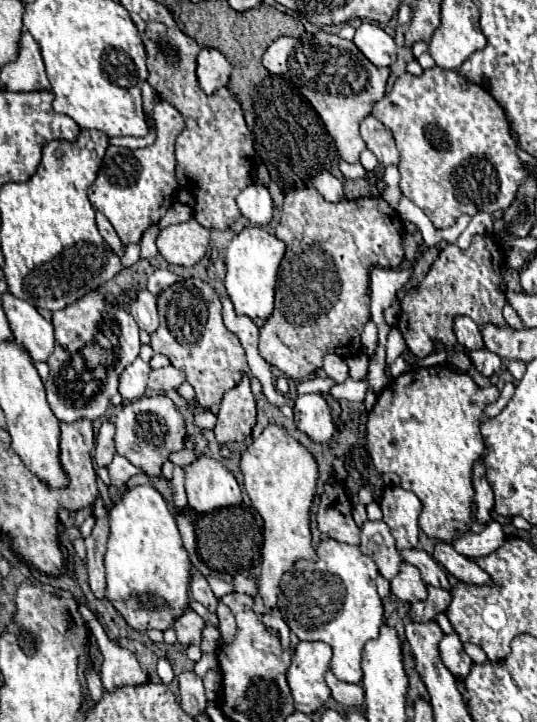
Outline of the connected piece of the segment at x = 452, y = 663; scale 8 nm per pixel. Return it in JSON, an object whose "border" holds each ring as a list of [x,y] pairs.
{"border":[[[456,633],[444,635],[444,639],[440,641],[440,657],[442,657],[444,665],[456,677],[466,679],[466,675],[470,673],[470,667],[472,667],[472,659],[466,655],[464,645],[462,645],[462,641],[460,641],[460,637]]]}

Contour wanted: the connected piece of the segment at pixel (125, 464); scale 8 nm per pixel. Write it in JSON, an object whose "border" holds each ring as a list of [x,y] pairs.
{"border":[[[116,455],[112,459],[112,463],[108,465],[108,473],[110,473],[110,481],[114,487],[122,487],[130,477],[134,477],[136,473],[140,473],[138,467],[134,467],[128,459]]]}

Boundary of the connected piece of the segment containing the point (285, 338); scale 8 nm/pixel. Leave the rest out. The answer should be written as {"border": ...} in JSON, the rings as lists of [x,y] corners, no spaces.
{"border":[[[312,186],[298,188],[296,191],[290,191],[284,197],[284,205],[280,211],[280,223],[276,227],[276,237],[282,239],[288,245],[288,253],[284,255],[282,263],[280,263],[280,271],[278,271],[278,285],[276,285],[276,301],[274,301],[274,311],[272,315],[266,319],[266,323],[260,329],[260,355],[272,363],[274,367],[278,367],[286,377],[290,379],[304,379],[316,371],[322,369],[322,359],[326,353],[336,353],[340,357],[350,357],[362,351],[362,341],[360,341],[360,333],[364,329],[364,325],[370,321],[370,297],[368,297],[368,285],[370,285],[370,269],[380,265],[384,269],[398,269],[398,265],[404,261],[404,251],[402,251],[402,237],[404,237],[404,227],[398,219],[398,215],[390,209],[388,211],[388,203],[380,197],[360,197],[360,199],[350,199],[346,203],[330,203],[326,201],[318,191]]]}

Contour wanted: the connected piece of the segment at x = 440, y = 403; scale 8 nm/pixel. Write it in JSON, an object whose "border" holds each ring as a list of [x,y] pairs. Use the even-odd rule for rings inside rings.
{"border":[[[430,367],[412,369],[400,375],[392,385],[384,387],[378,395],[376,407],[368,415],[366,439],[372,463],[378,473],[396,473],[400,477],[400,487],[412,491],[424,505],[420,515],[420,529],[440,541],[456,541],[468,531],[474,515],[474,487],[472,487],[472,467],[474,461],[484,453],[484,437],[480,433],[480,423],[484,419],[484,407],[498,399],[498,387],[480,389],[470,375],[458,373],[452,367]]]}

